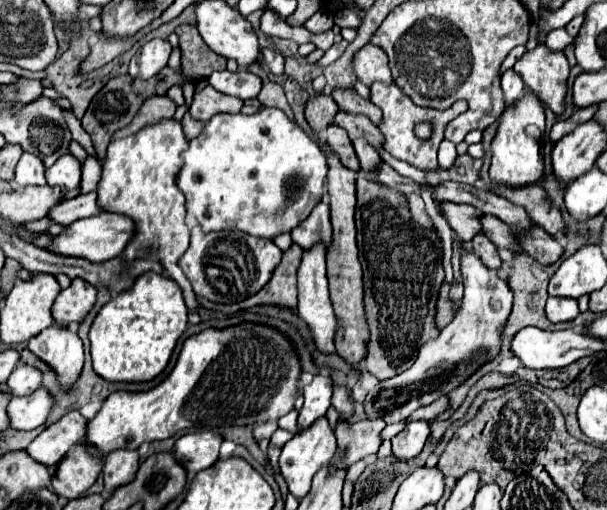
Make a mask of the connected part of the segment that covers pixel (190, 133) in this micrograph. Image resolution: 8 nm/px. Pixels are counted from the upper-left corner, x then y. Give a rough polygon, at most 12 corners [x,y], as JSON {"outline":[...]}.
{"outline":[[188,112],[182,118],[186,138],[196,138],[204,124],[190,118]]}

